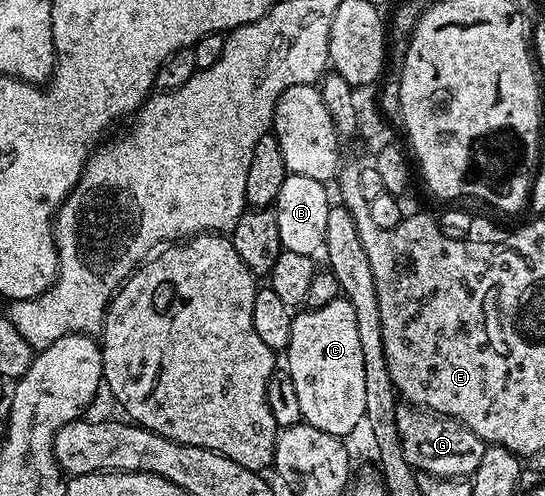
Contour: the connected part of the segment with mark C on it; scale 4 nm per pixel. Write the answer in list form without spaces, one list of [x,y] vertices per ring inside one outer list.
[[[338,297],[335,301],[331,301],[322,307],[310,307],[308,309],[301,309],[294,314],[291,321],[291,337],[289,343],[285,346],[283,352],[284,358],[289,358],[287,370],[291,377],[292,383],[295,384],[295,393],[299,396],[299,409],[301,410],[301,418],[306,423],[315,425],[315,429],[323,429],[323,433],[331,433],[338,437],[352,436],[363,417],[363,405],[367,405],[367,377],[363,369],[363,349],[359,349],[359,328],[355,326],[355,309],[351,309],[349,300],[344,297]]]

